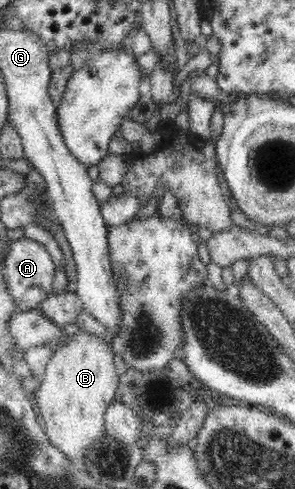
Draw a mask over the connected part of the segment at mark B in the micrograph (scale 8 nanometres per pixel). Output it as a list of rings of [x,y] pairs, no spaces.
[[[81,330],[78,335],[73,338],[66,338],[61,346],[53,353],[53,356],[50,358],[50,361],[45,367],[45,375],[40,379],[38,383],[35,396],[36,404],[39,407],[40,413],[46,423],[46,426],[43,426],[44,432],[48,434],[50,442],[52,445],[56,446],[59,450],[62,450],[66,454],[66,458],[72,460],[74,463],[78,463],[81,468],[83,468],[83,455],[85,451],[90,447],[92,442],[99,440],[100,434],[105,431],[105,413],[106,408],[113,402],[116,389],[118,387],[119,379],[116,374],[116,369],[114,368],[114,355],[116,354],[114,350],[110,349],[111,343],[106,342],[101,335],[91,335],[84,330]]]

